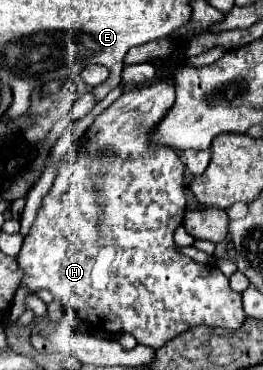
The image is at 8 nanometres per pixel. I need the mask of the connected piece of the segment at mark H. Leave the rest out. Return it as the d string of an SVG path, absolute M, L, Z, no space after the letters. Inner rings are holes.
M155 82L123 92L99 114L91 124L89 142L81 148L79 158L59 168L53 188L43 198L37 218L17 254L17 262L25 272L21 282L31 292L47 288L53 298L61 300L63 306L71 308L95 330L129 332L139 344L155 350L195 326L237 330L247 320L241 294L229 288L229 278L215 264L209 268L175 250L173 232L185 214L185 166L175 152L167 148L153 150L149 146L149 134L173 102L175 86Z

